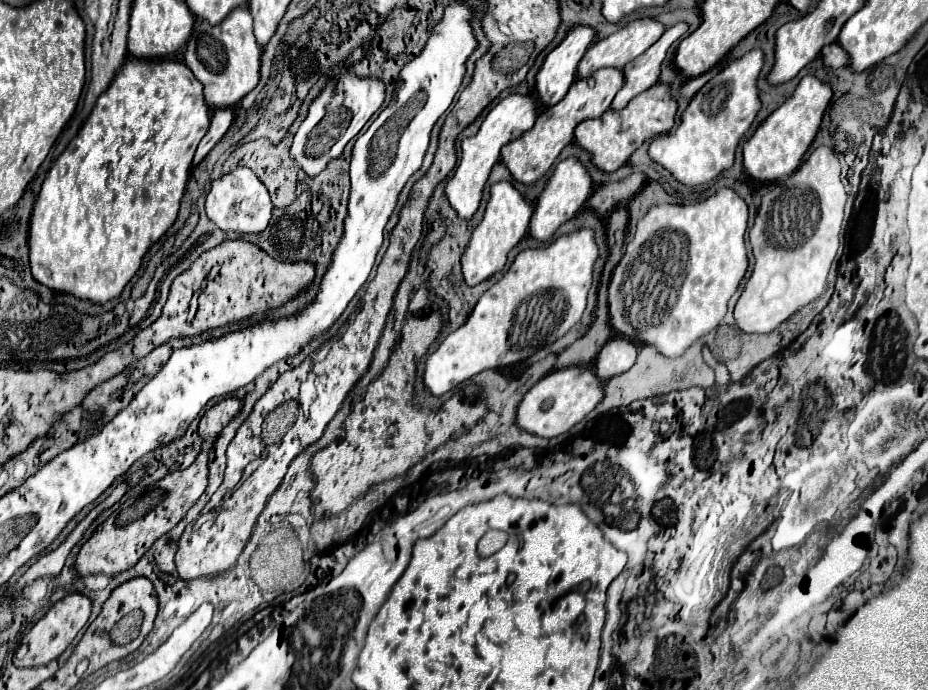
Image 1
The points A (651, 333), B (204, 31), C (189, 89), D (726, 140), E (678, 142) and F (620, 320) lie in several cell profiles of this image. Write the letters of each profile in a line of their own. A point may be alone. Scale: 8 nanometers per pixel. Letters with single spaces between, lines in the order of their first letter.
A F
B
C
D E

